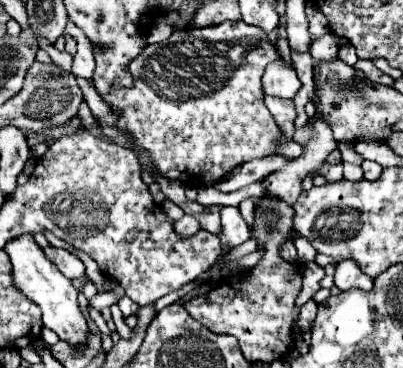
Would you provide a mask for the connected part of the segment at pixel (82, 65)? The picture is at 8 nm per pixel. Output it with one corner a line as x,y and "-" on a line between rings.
68,20
65,33
74,36
77,40
77,52
72,63
72,71
84,79
92,79
96,61
94,61
94,45
88,41
83,31
78,28
72,21

